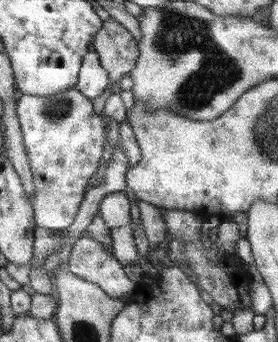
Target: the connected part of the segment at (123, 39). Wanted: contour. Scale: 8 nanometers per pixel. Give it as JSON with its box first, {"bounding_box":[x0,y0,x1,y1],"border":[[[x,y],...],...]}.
{"bounding_box":[90,18,137,83],"border":[[[113,18],[102,21],[99,31],[96,31],[92,39],[90,49],[108,73],[110,83],[119,82],[125,73],[131,71],[137,58],[136,41]]]}

